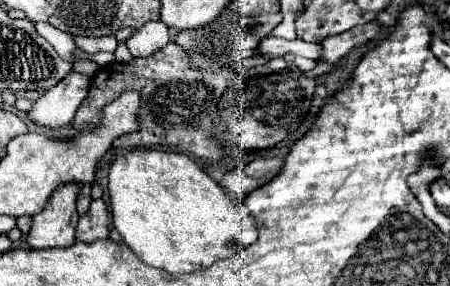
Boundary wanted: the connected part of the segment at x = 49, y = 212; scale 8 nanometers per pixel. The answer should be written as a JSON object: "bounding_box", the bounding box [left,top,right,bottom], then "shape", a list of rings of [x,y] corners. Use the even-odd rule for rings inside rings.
{"bounding_box":[26,183,82,249],"shape":[[[82,183],[60,185],[46,203],[44,211],[32,217],[32,229],[26,237],[32,249],[68,247],[74,243],[74,233],[78,225],[76,195]]]}

